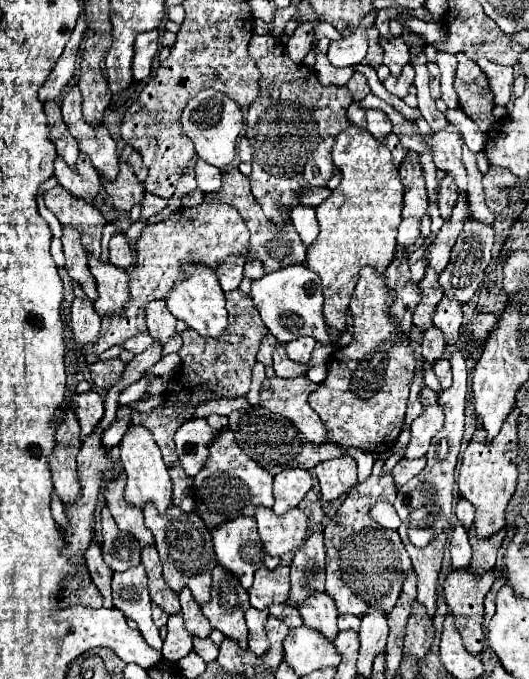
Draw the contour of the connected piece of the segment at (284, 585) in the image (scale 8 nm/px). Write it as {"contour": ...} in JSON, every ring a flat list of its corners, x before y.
{"contour":[[279,564,275,570,261,566,255,572,255,582,249,588,249,602,253,608,263,610,271,604,283,604,289,592,289,566]]}

